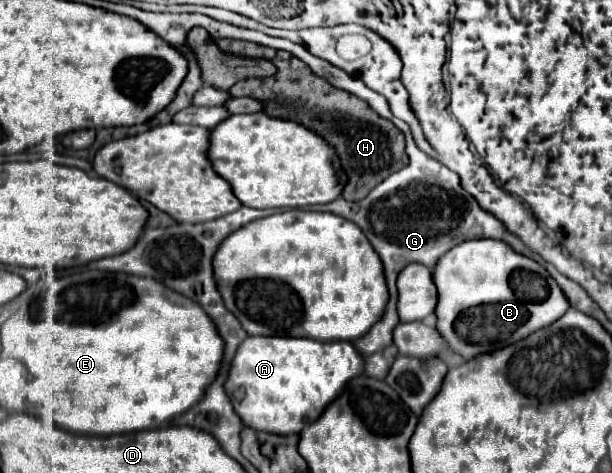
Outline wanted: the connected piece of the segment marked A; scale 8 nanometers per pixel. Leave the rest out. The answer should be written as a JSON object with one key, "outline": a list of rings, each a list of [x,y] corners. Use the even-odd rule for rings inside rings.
{"outline":[[[246,337],[232,361],[228,395],[246,427],[292,435],[316,421],[344,393],[344,385],[364,373],[364,357],[350,341],[314,341],[304,337]]]}

